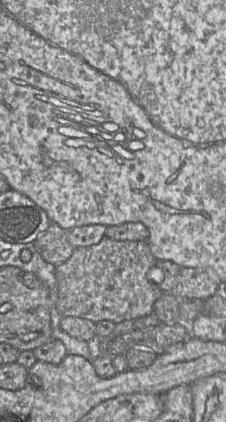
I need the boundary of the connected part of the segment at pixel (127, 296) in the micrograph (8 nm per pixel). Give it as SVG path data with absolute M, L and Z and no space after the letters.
M105 236L95 245L76 247L67 261L58 265L55 270L58 286L57 310L62 317L76 316L94 323L108 320L115 324L152 314L154 303L163 294L159 285L148 279L148 272L156 262L147 241L113 240Z

